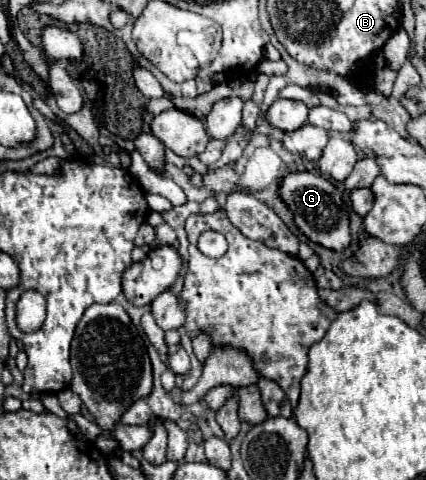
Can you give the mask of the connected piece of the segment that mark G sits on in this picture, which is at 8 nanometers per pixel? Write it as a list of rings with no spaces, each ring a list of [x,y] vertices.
[[[295,171],[287,173],[279,183],[279,199],[289,207],[297,229],[313,243],[323,245],[325,249],[333,249],[337,253],[349,249],[351,245],[351,229],[349,229],[349,213],[343,201],[343,193],[329,179],[317,175],[315,171]]]

